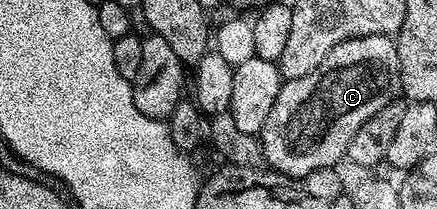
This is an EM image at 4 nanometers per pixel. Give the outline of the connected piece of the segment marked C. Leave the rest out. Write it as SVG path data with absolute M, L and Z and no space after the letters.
M370 35L338 43L327 52L321 70L316 69L305 73L305 77L286 80L277 93L277 101L273 101L273 109L257 136L262 144L262 158L266 166L291 179L300 179L322 167L334 168L335 162L346 156L353 141L353 133L357 133L357 129L361 129L361 125L365 125L365 121L369 121L377 109L385 109L385 105L396 102L401 91L400 81L398 45L392 36Z

